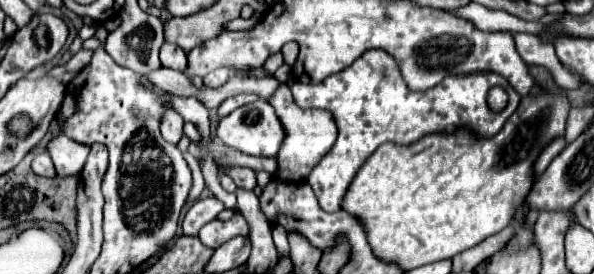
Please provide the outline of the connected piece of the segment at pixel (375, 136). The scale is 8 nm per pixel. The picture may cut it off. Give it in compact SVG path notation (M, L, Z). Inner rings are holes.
M382 49L362 53L350 67L342 69L326 77L318 85L290 85L294 103L302 107L320 107L332 113L338 137L332 149L320 159L320 163L308 175L308 185L314 189L320 205L328 213L342 211L342 201L350 183L354 181L360 167L366 159L386 141L394 141L398 145L408 145L424 137L432 131L450 133L456 127L470 127L482 133L482 137L490 137L498 133L506 119L518 107L520 95L502 79L498 73L472 73L460 77L446 77L434 89L412 93L408 91L396 61ZM492 87L504 87L508 93L508 105L502 111L492 111L486 103L488 91Z

